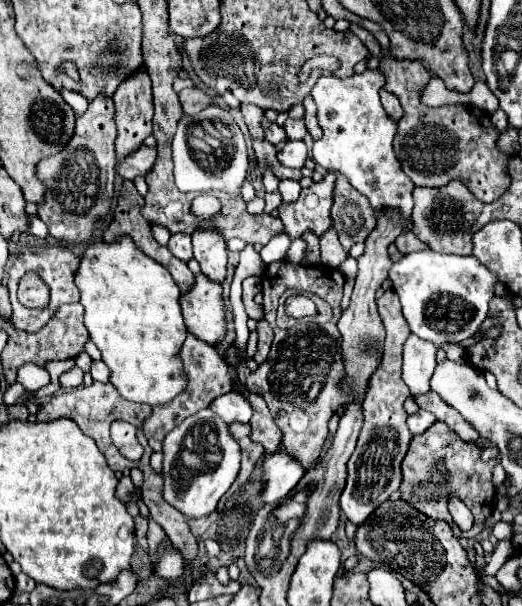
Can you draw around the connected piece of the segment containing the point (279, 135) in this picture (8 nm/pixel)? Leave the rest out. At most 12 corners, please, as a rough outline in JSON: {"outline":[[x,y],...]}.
{"outline":[[262,118],[264,140],[278,144],[286,138],[284,128]]}

